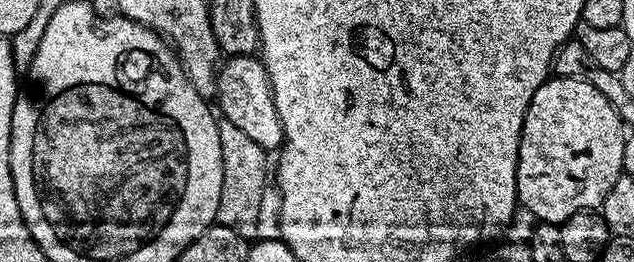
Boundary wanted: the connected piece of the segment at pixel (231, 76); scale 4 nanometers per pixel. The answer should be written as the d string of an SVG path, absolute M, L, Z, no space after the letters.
M258 56L227 57L217 70L214 96L219 97L218 112L222 119L233 123L238 130L245 131L263 150L275 151L282 146L284 139L281 119L273 103L273 91L267 72Z

